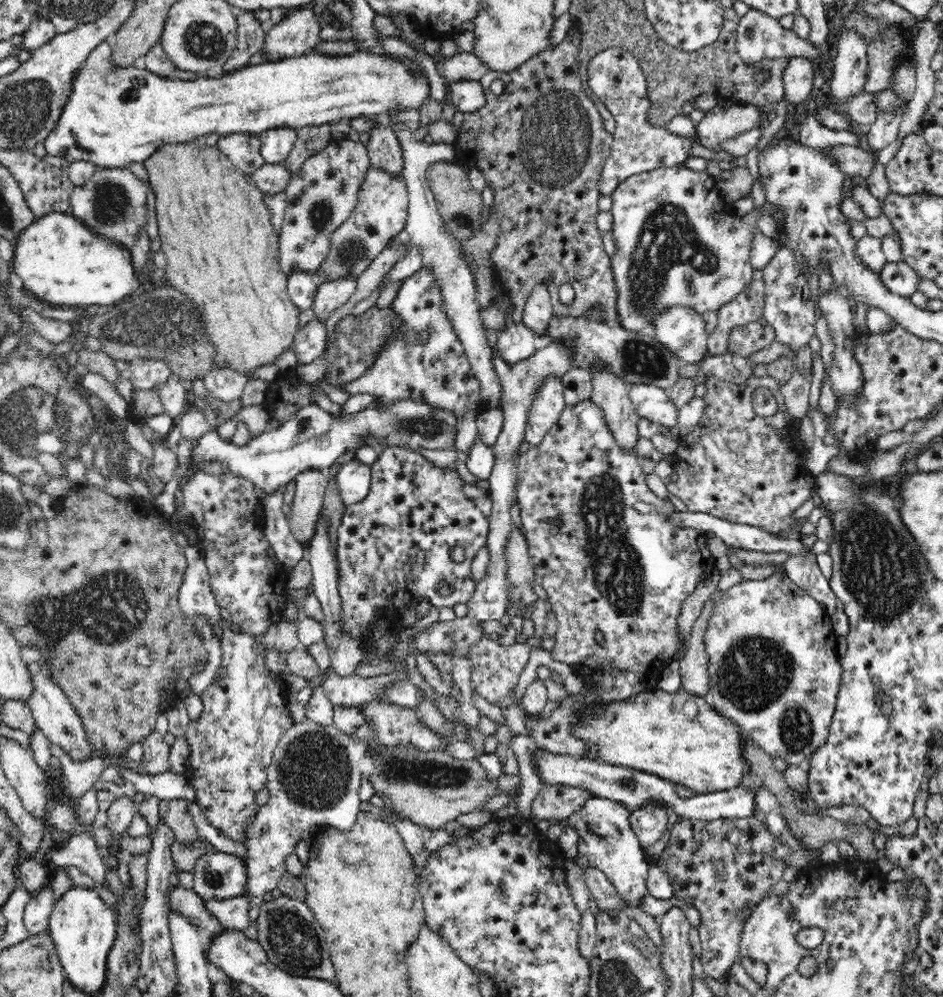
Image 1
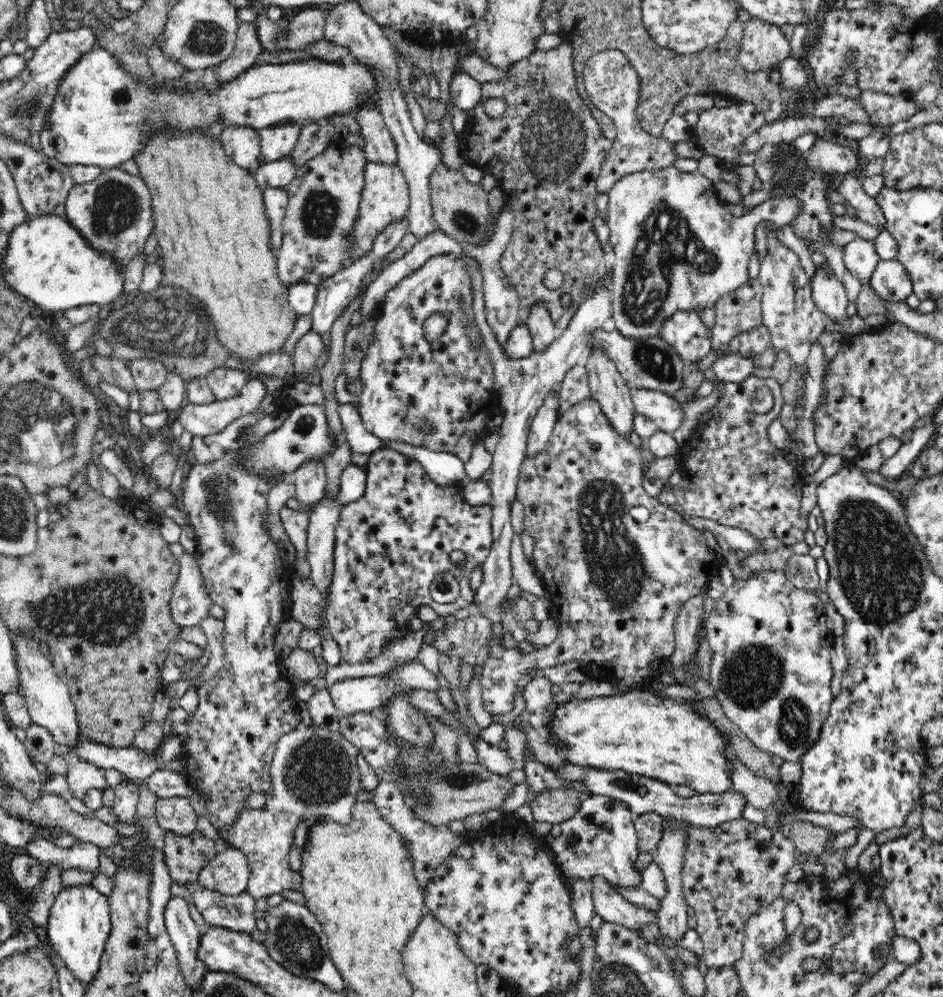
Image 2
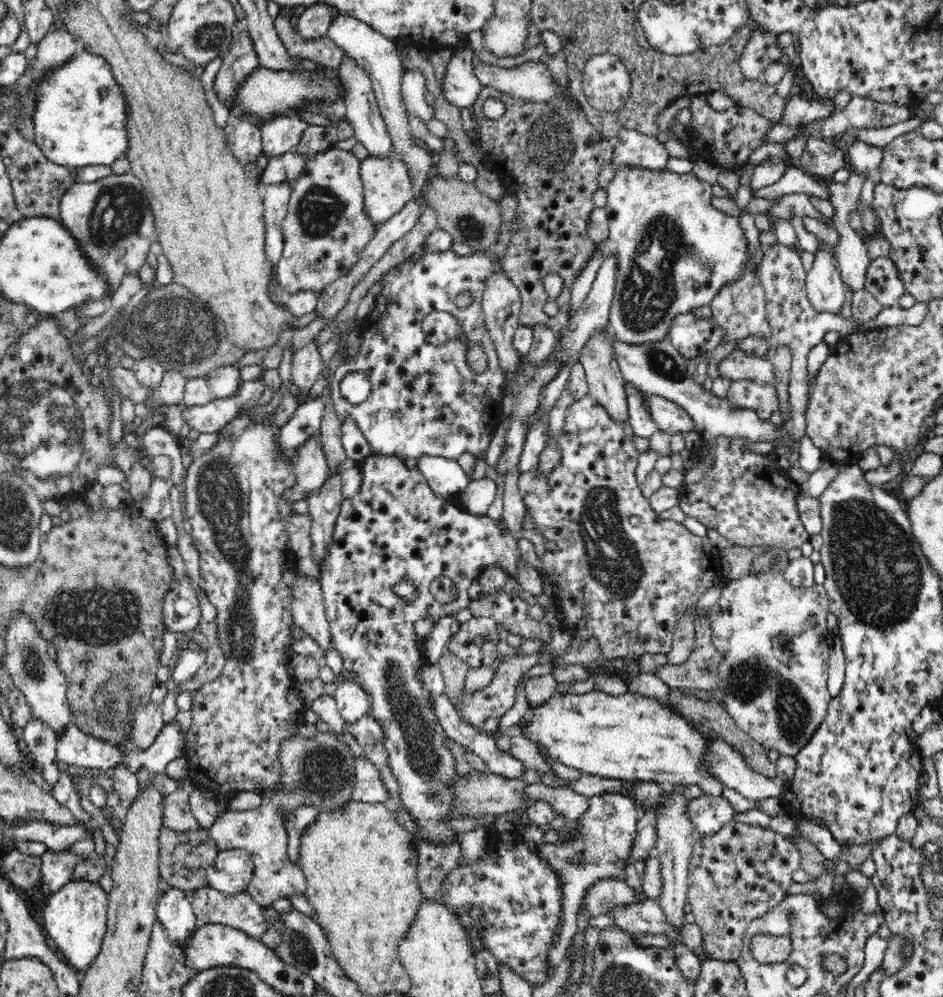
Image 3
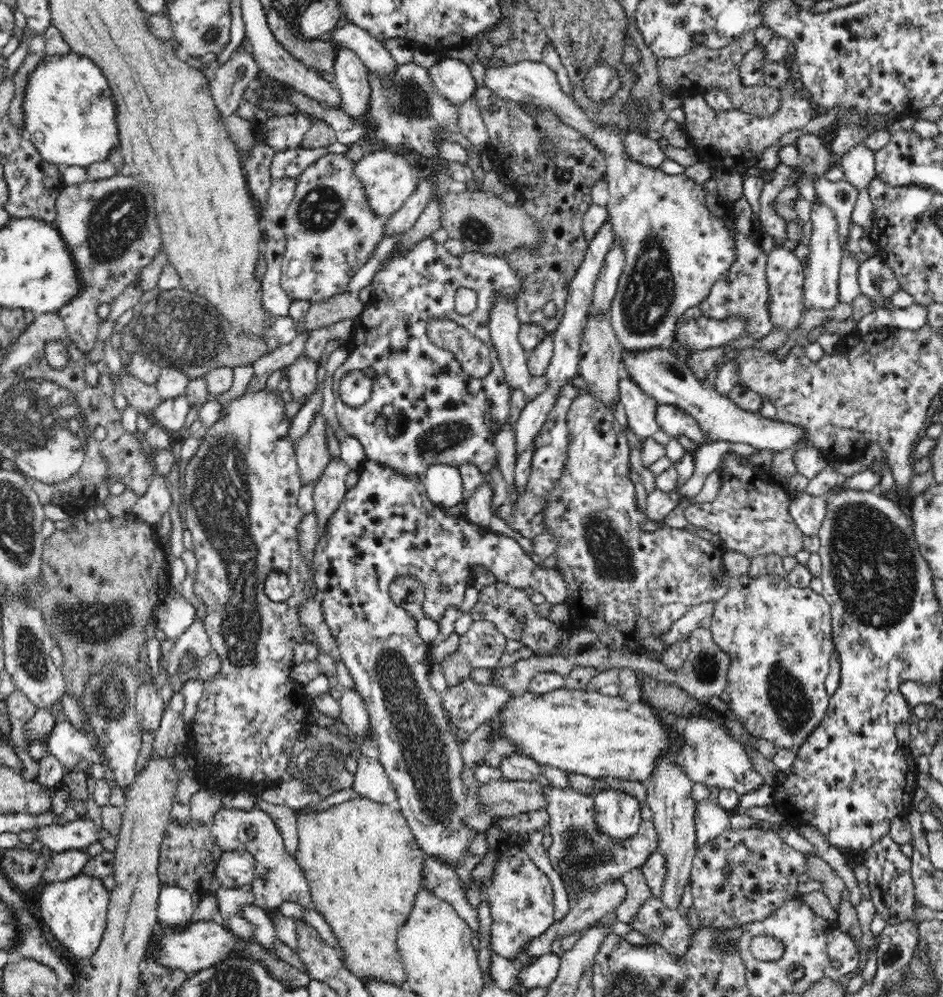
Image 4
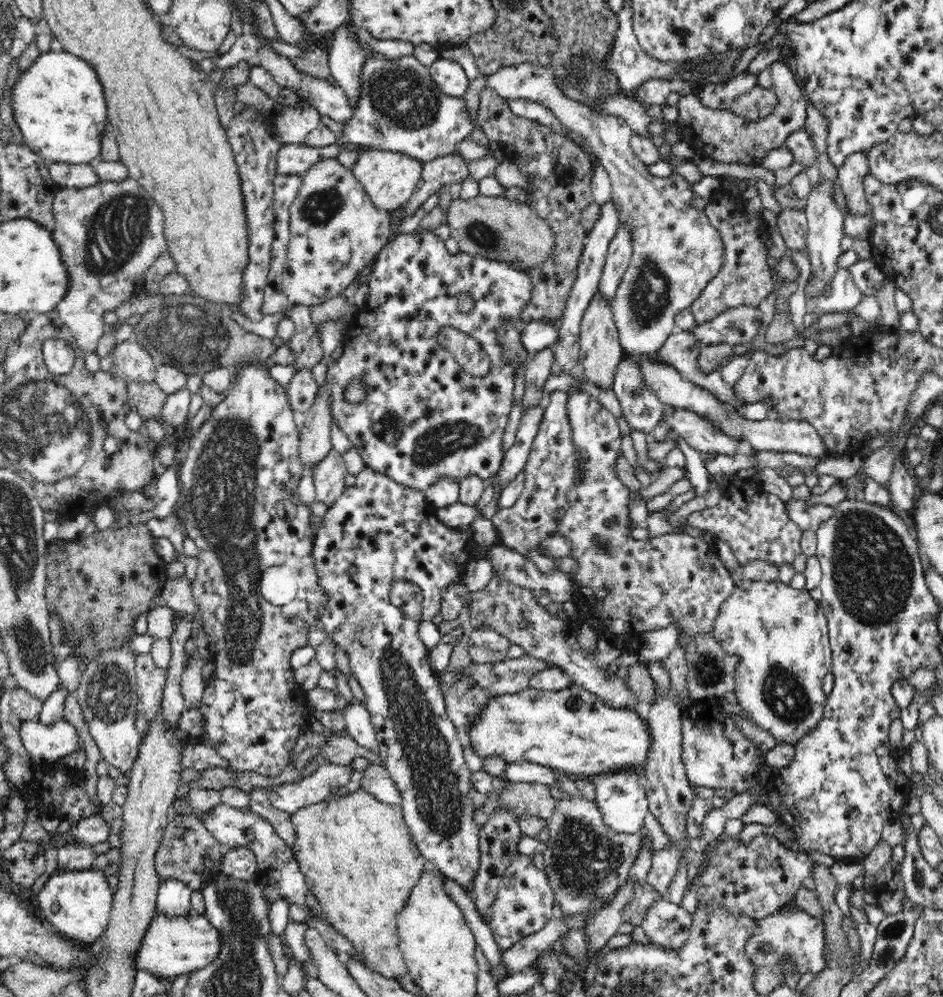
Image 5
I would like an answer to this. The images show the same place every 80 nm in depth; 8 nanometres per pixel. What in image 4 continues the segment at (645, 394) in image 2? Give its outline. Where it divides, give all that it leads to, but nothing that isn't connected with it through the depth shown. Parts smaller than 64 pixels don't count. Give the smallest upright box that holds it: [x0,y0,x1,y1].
[656,404,708,447]

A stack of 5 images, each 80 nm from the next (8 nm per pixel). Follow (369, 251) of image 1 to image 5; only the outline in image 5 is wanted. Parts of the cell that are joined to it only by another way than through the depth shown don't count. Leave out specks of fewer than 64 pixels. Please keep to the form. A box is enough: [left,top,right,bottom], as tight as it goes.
[352,148,423,214]

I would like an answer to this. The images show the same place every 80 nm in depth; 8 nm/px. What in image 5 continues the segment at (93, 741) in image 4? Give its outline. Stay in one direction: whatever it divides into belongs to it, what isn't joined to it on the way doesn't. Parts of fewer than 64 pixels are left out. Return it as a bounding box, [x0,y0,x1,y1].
[20,719,84,762]

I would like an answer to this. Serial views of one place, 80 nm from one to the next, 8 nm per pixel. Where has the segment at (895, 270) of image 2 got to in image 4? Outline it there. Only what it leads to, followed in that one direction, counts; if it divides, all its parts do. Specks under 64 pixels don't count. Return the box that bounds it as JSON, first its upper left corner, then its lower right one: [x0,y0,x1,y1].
[858,256,900,306]

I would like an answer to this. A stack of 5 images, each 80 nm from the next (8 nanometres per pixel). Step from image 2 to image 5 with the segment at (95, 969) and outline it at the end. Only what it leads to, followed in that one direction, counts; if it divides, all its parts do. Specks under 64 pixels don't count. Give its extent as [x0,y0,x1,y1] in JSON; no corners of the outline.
[37,869,113,949]

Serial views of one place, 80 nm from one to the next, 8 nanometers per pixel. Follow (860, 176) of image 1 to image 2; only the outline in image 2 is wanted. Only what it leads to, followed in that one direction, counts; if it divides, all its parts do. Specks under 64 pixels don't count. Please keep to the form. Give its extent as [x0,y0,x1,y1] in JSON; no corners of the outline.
[808,139,865,174]

